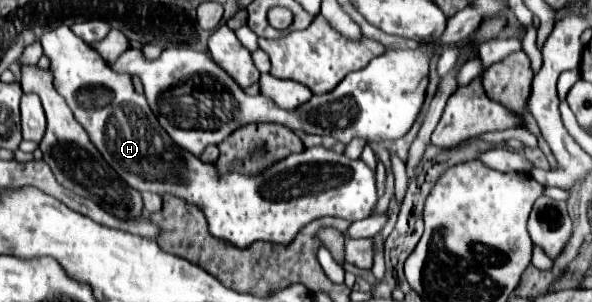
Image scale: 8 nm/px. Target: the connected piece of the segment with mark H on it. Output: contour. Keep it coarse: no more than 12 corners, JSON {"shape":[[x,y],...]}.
{"shape":[[67,25],[41,45],[91,143],[141,193],[237,247],[353,223],[375,173],[325,147],[257,177],[171,141],[131,75]]}

